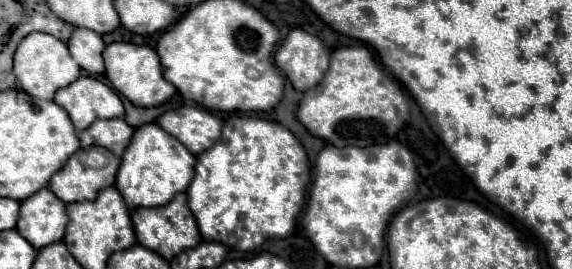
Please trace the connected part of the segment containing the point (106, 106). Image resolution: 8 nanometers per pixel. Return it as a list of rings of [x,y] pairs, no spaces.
[[[78,77],[68,87],[58,89],[54,101],[66,109],[76,131],[90,127],[96,119],[124,117],[118,93],[96,77]]]

